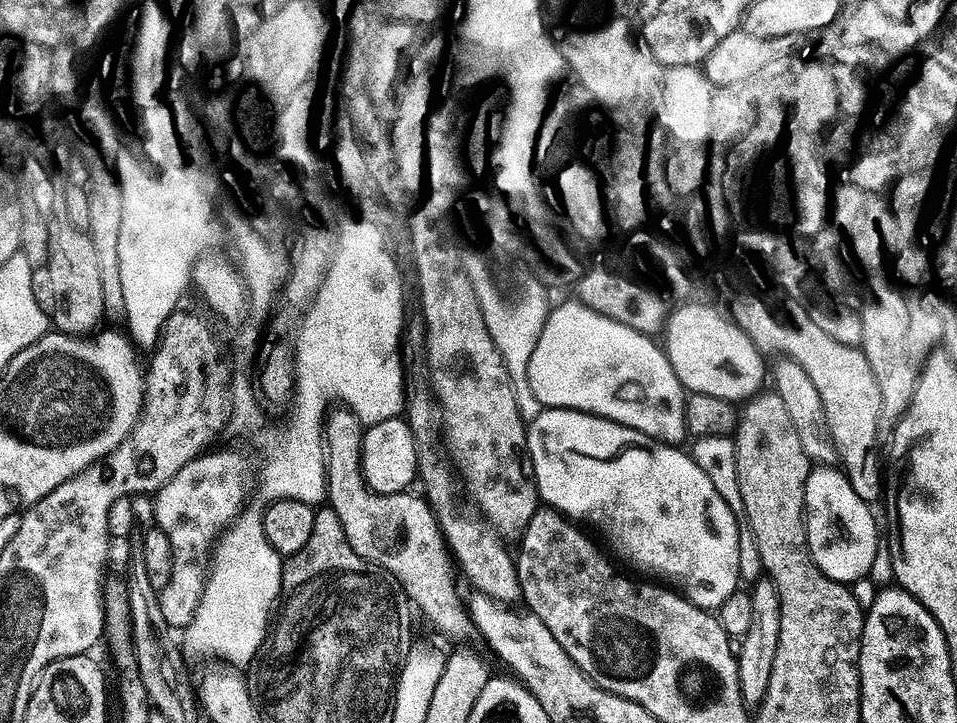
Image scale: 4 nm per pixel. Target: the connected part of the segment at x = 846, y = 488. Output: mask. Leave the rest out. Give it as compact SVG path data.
M817 467L804 490L805 537L812 559L832 581L849 586L871 575L882 545L873 507L860 498L848 475L837 467Z

